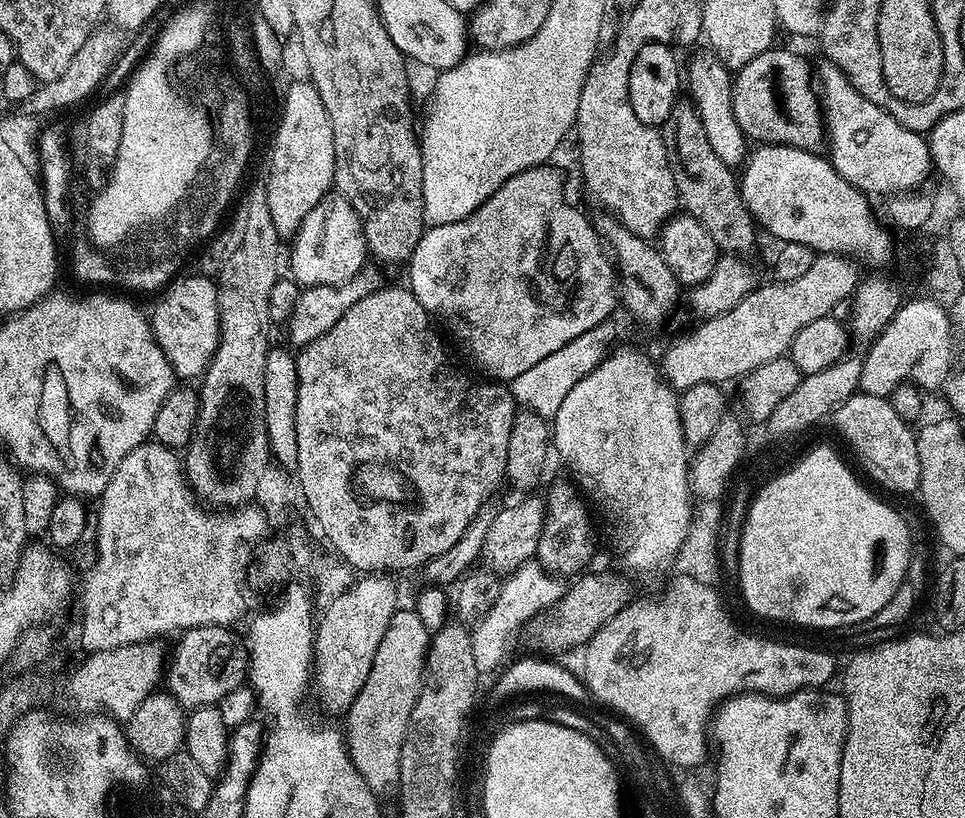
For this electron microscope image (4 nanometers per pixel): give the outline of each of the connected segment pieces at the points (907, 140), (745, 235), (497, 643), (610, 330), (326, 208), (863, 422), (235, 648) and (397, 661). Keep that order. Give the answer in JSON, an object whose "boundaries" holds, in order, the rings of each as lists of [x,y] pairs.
{"boundaries":[[[[827,62],[818,68],[818,95],[824,113],[827,159],[850,186],[869,197],[887,198],[898,192],[914,192],[934,168],[928,141],[914,130],[906,130],[882,106],[874,106],[842,74],[838,66]]],[[[677,102],[674,110],[670,110],[670,118],[666,118],[662,125],[666,158],[674,174],[679,203],[683,211],[695,218],[710,238],[714,238],[721,253],[745,254],[756,244],[757,225],[740,196],[737,173],[714,154],[706,130],[702,130],[702,118],[695,103],[687,103]]],[[[536,562],[526,563],[511,573],[501,583],[500,593],[494,606],[491,606],[489,612],[471,629],[474,663],[478,672],[486,674],[486,672],[494,671],[495,673],[505,663],[504,655],[515,642],[516,635],[520,631],[523,633],[526,626],[531,625],[541,613],[555,606],[563,598],[565,591],[565,581],[547,572]]],[[[607,319],[594,326],[594,330],[586,330],[586,334],[578,334],[578,338],[566,342],[562,350],[554,350],[554,354],[546,354],[546,358],[530,366],[526,374],[518,374],[518,378],[511,380],[510,391],[517,405],[545,418],[556,416],[558,406],[562,406],[566,394],[570,394],[570,390],[574,390],[574,386],[578,386],[578,382],[582,382],[582,378],[590,374],[590,370],[597,368],[613,347],[612,339],[616,336],[616,328],[612,323],[611,319]]],[[[339,194],[325,196],[318,202],[318,206],[306,214],[291,244],[290,276],[304,288],[345,284],[360,273],[369,259],[362,222],[354,206],[350,206],[350,202],[346,202],[346,198]]],[[[857,394],[844,401],[834,413],[836,428],[868,467],[868,472],[892,492],[915,493],[920,487],[920,459],[913,425],[903,420],[883,396]]],[[[218,624],[190,628],[179,637],[176,649],[171,649],[166,664],[166,688],[185,709],[219,705],[223,696],[241,687],[246,676],[246,652],[241,641],[239,644],[228,632],[231,631],[227,627]]],[[[411,607],[397,610],[390,618],[390,626],[386,626],[386,634],[382,634],[382,642],[378,642],[370,674],[362,690],[358,690],[358,698],[346,711],[348,756],[374,793],[383,794],[387,788],[397,787],[402,742],[424,676],[429,641],[430,633],[415,610]]]]}

